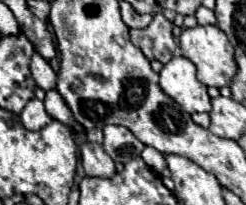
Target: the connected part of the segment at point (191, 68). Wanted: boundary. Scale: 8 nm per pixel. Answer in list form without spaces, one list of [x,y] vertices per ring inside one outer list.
[[[173,56],[159,72],[159,84],[163,92],[181,104],[189,114],[211,110],[207,86],[197,80],[195,72],[195,64],[185,56]]]

